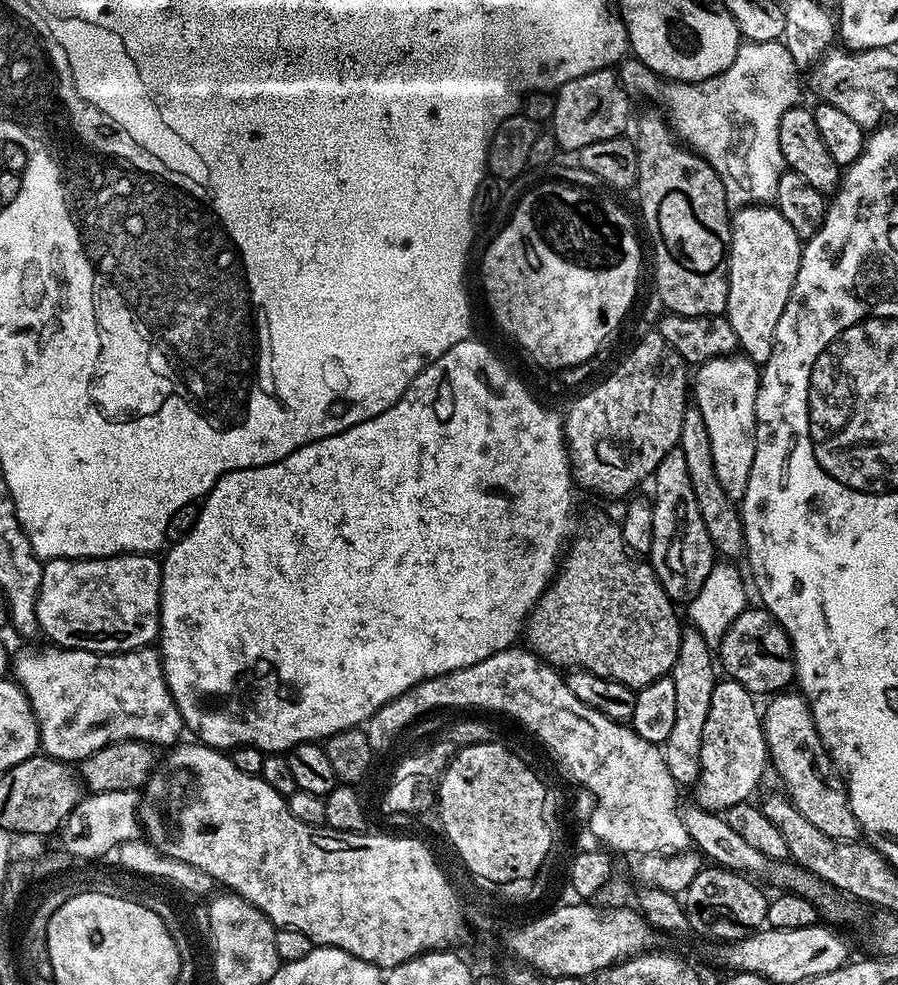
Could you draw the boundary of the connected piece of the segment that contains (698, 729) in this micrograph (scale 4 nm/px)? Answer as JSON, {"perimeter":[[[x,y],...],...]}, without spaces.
{"perimeter":[[[691,626],[685,627],[680,633],[678,658],[670,675],[674,682],[674,726],[670,734],[666,734],[660,753],[677,785],[692,786],[700,779],[702,730],[706,727],[706,714],[710,714],[710,698],[714,698],[718,668],[710,646],[704,641],[702,634],[698,634]]]}

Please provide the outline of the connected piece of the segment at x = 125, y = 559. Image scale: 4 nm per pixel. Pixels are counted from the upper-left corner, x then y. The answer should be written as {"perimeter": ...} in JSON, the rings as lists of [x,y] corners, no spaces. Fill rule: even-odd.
{"perimeter":[[[126,552],[118,556],[93,556],[91,558],[77,558],[67,560],[58,558],[49,560],[43,565],[41,570],[42,580],[41,588],[37,594],[37,626],[41,633],[49,636],[53,645],[62,648],[77,648],[87,652],[132,652],[136,648],[143,648],[151,645],[160,634],[160,570],[162,564],[155,555],[145,554],[142,552]]]}

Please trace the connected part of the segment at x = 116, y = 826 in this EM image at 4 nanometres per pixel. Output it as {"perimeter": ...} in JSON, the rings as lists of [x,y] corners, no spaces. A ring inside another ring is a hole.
{"perimeter":[[[139,791],[123,792],[94,792],[85,795],[74,806],[72,813],[64,819],[58,829],[60,844],[69,856],[79,856],[81,860],[95,861],[97,858],[111,853],[119,844],[128,840],[138,840],[142,836],[140,823],[140,802],[142,796]]]}

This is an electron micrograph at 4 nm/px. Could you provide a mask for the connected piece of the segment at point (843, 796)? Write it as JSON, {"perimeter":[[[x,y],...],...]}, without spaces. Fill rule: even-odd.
{"perimeter":[[[796,690],[781,691],[769,700],[772,701],[766,706],[763,705],[762,708],[764,737],[768,743],[771,767],[774,772],[776,768],[777,774],[784,779],[788,786],[786,792],[792,804],[802,814],[802,818],[807,818],[812,825],[818,826],[818,830],[822,830],[822,834],[826,834],[835,840],[856,840],[860,836],[860,827],[854,818],[854,810],[850,808],[848,785],[845,784],[843,775],[838,771],[837,765],[833,764],[822,738],[814,726],[812,707]]]}

